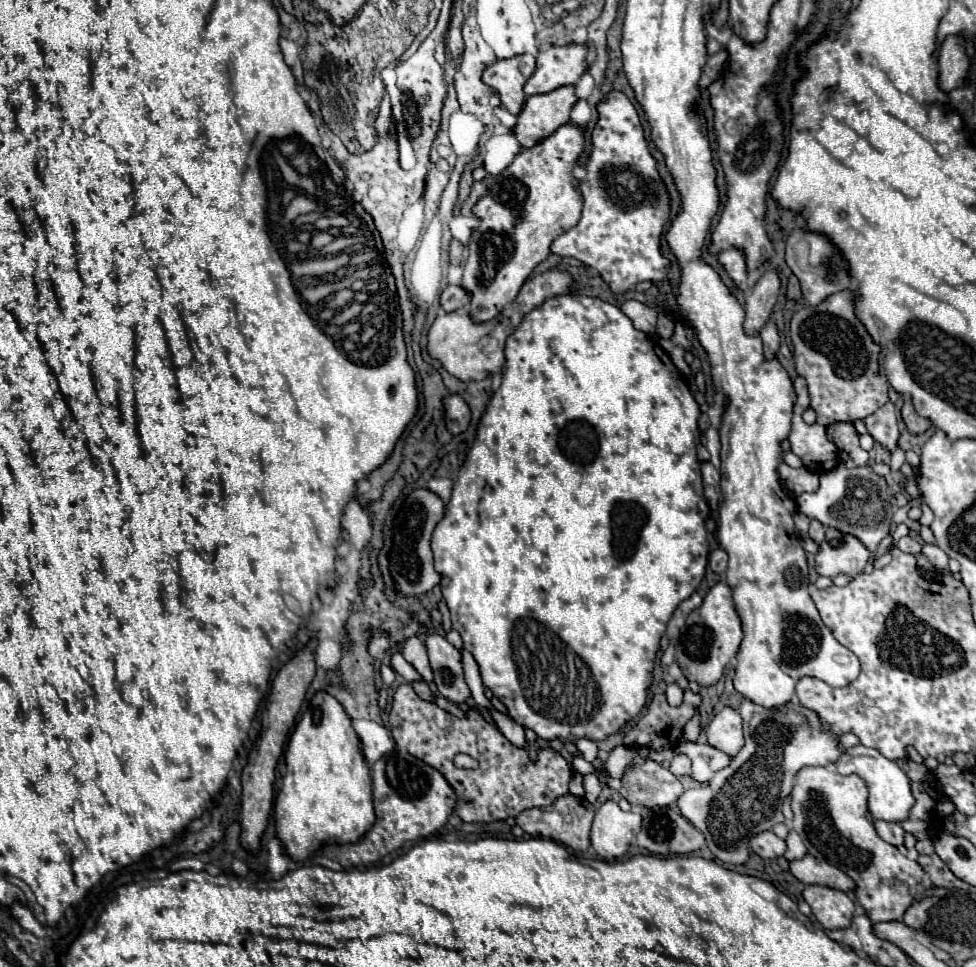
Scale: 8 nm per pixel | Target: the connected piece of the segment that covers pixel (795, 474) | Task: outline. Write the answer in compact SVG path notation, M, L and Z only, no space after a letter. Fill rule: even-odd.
M781 465L779 467L779 475L781 475L781 481L783 485L789 489L789 493L793 497L801 495L801 493L813 493L817 487L819 487L819 475L817 473L811 473L809 469L801 467L801 469L791 469L789 465Z

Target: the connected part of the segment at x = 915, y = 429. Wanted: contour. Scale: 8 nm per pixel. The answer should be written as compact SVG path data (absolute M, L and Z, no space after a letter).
M905 397L905 405L903 405L903 409L901 409L901 415L903 415L903 421L905 421L907 429L909 429L913 435L925 433L925 431L929 429L929 425L931 425L929 419L921 417L921 415L915 411L915 407L913 407L913 403L911 403L909 397Z

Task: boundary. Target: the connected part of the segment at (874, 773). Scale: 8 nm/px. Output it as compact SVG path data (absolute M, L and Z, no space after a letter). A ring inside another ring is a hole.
M857 745L857 747L845 749L843 755L839 757L839 761L835 763L835 767L837 767L837 771L841 775L855 773L867 783L867 789L869 789L869 813L873 815L873 819L895 821L895 823L901 823L901 821L909 819L909 811L915 805L915 797L911 793L911 783L909 783L907 775L901 771L901 767L895 761L883 757L875 749Z

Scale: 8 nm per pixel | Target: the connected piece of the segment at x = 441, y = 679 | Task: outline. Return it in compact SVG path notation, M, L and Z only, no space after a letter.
M429 635L425 645L429 651L431 669L435 673L437 691L453 703L463 703L471 693L463 679L461 653L439 635Z

